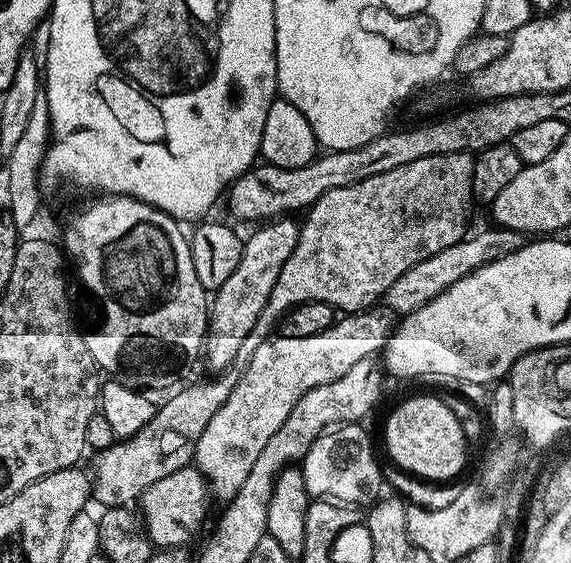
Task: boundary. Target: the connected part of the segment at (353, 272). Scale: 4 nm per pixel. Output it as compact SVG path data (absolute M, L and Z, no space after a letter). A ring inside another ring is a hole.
M453 153L452 155L428 155L428 159L416 159L416 163L408 163L404 167L396 167L393 171L384 171L384 175L372 175L372 179L364 179L364 183L352 183L352 187L336 187L332 191L324 191L316 203L305 210L306 222L301 222L298 230L298 242L292 255L288 255L288 263L280 271L280 279L276 279L276 287L272 287L272 295L268 295L268 303L264 303L264 311L260 311L260 319L256 319L256 327L252 327L251 338L265 339L275 332L276 326L290 309L302 305L306 301L319 301L333 305L335 310L343 314L366 311L371 308L373 301L378 302L385 296L388 287L408 271L408 267L416 267L428 255L436 255L436 251L444 251L444 247L452 247L452 243L461 241L467 236L470 205L475 204L474 188L472 187L472 171L474 170L474 157L468 153Z

